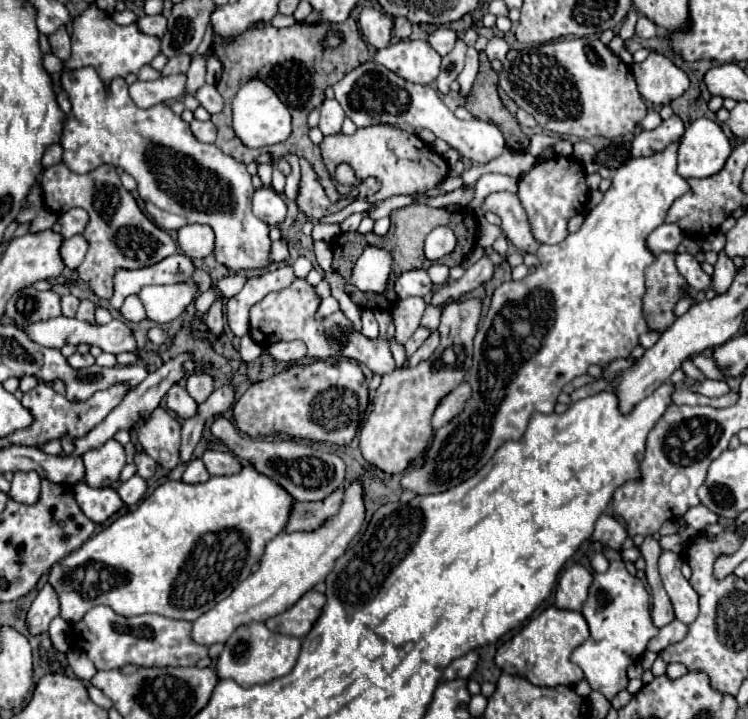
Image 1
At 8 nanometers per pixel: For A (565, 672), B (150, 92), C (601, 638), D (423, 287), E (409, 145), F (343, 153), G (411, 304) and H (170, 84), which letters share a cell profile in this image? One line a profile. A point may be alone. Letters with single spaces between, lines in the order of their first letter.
A
B H
C
D
E F
G

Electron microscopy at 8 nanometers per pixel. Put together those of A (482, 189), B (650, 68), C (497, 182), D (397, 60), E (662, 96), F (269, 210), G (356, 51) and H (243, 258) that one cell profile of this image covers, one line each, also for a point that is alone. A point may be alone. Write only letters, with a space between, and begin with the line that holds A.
A C
B E
D
F
G
H

